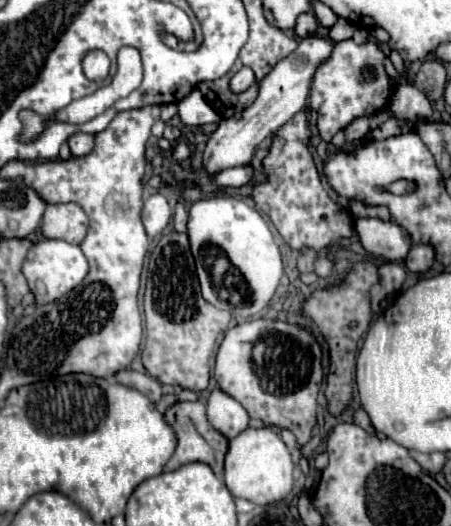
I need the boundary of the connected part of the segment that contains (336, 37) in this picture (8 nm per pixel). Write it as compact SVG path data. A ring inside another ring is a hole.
M339 18L339 20L335 22L335 26L329 30L329 38L331 38L333 42L341 42L341 40L351 38L353 32L355 32L355 26L353 26L351 22L343 22L343 20Z

